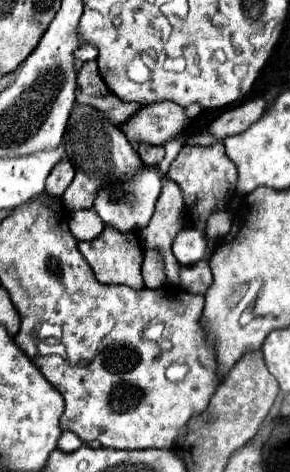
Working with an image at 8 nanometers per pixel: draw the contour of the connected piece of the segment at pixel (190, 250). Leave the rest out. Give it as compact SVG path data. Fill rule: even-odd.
M183 228L173 242L173 254L183 266L191 266L205 260L209 254L205 232L197 228Z

